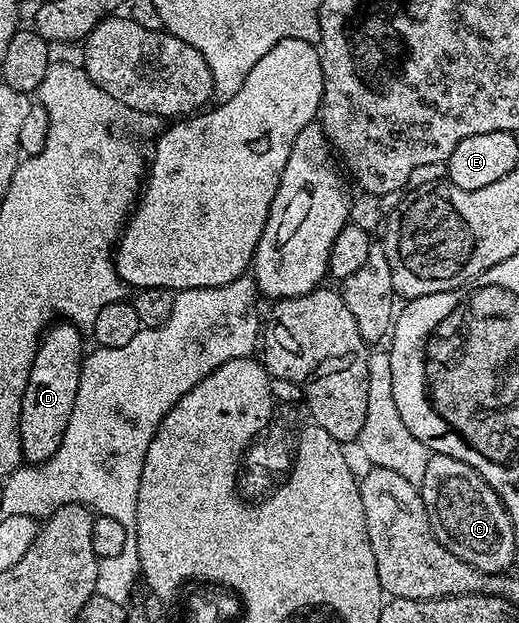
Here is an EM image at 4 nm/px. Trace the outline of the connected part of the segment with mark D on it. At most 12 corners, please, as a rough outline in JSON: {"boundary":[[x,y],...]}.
{"boundary":[[48,325],[21,396],[27,464],[61,448],[85,357],[80,327]]}

